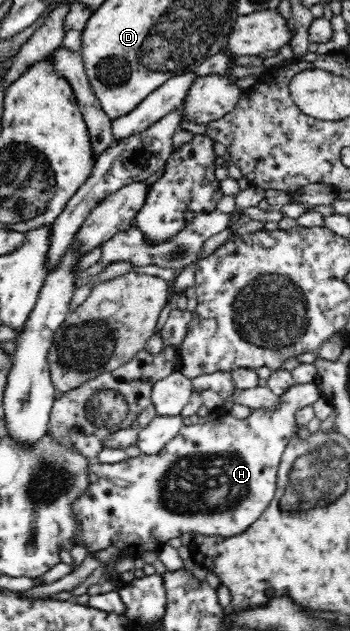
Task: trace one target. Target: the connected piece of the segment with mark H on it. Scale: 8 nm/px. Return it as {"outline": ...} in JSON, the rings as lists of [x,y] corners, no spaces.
{"outline":[[[296,383],[280,396],[274,409],[252,409],[243,419],[226,414],[213,420],[207,415],[200,422],[181,427],[179,434],[159,452],[141,453],[115,464],[91,462],[89,488],[70,505],[77,527],[75,545],[87,547],[88,555],[106,566],[101,582],[111,580],[110,573],[123,558],[140,558],[145,552],[157,551],[167,540],[187,532],[228,537],[250,527],[273,500],[282,454],[299,428],[295,422],[296,412],[317,402],[319,397],[317,383]]]}

